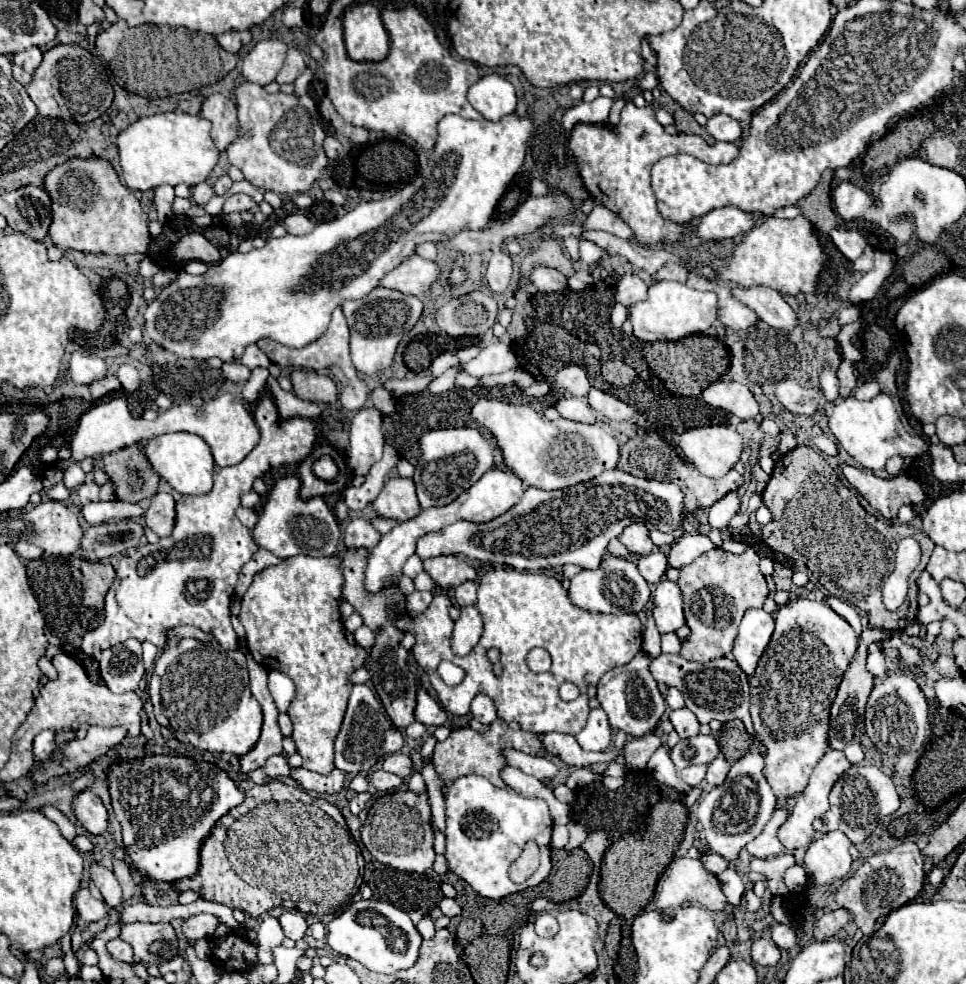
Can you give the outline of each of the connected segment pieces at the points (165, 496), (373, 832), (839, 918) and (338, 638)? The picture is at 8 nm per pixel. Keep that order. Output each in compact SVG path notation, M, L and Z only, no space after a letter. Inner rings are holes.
M158 493L154 495L150 507L146 509L144 515L144 523L158 535L158 537L166 537L172 527L174 527L174 497L170 493Z
M394 791L378 797L368 809L368 817L362 827L362 843L380 863L390 865L398 871L408 873L426 873L434 863L434 831L432 831L432 813L428 793L412 791Z
M836 909L836 911L824 913L822 919L814 927L814 939L826 941L826 939L834 937L848 921L850 921L850 913L846 909Z
M298 555L280 561L274 567L266 567L254 577L252 585L242 597L242 613L240 613L240 623L246 629L248 651L252 655L258 655L256 661L266 669L280 669L296 683L296 699L288 709L288 715L294 725L292 739L296 743L298 753L304 759L304 767L322 775L328 775L334 769L334 739L340 731L346 703L352 691L348 675L356 667L362 667L366 659L366 651L362 647L350 645L342 631L338 605L342 599L344 575L340 571L340 563L342 563L340 555L322 557L322 559Z

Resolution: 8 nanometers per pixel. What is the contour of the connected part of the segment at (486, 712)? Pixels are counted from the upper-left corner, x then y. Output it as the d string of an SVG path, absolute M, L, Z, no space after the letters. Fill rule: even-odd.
M476 695L474 701L472 701L472 709L470 709L472 717L480 723L486 723L490 725L498 715L496 715L496 707L494 707L494 701L488 697L488 695Z

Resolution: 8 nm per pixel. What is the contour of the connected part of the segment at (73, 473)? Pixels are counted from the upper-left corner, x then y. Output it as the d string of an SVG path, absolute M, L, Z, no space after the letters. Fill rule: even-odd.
M78 463L70 465L70 467L64 471L64 485L66 485L70 491L74 491L78 485L82 485L84 479L86 479L86 473L82 471L82 467L80 467Z

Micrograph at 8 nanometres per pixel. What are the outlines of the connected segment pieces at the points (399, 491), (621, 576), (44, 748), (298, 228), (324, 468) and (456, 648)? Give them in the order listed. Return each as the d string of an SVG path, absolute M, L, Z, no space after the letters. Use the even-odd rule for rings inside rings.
M394 477L386 481L382 493L374 499L372 507L378 517L394 519L394 521L412 519L422 511L416 497L414 481L402 477Z
M606 555L598 569L582 571L570 579L568 597L578 609L590 613L640 613L648 603L650 591L648 583L640 577L636 563Z
M40 731L34 737L34 755L36 755L38 761L46 761L52 755L54 747L56 747L54 731Z
M294 213L284 219L284 227L292 235L306 235L314 229L314 223L303 213Z
M322 456L313 466L315 475L323 480L331 481L338 474L338 468L330 456Z
M462 607L462 615L452 631L452 651L458 657L468 655L482 635L482 617L476 607Z

